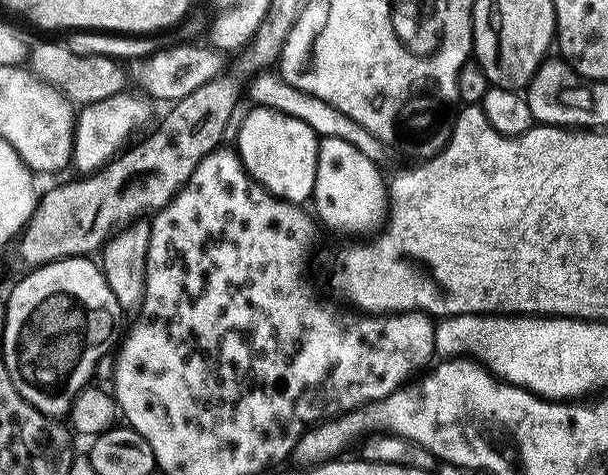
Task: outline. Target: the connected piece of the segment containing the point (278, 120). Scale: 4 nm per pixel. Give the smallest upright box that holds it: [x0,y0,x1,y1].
[238,106,319,204]

